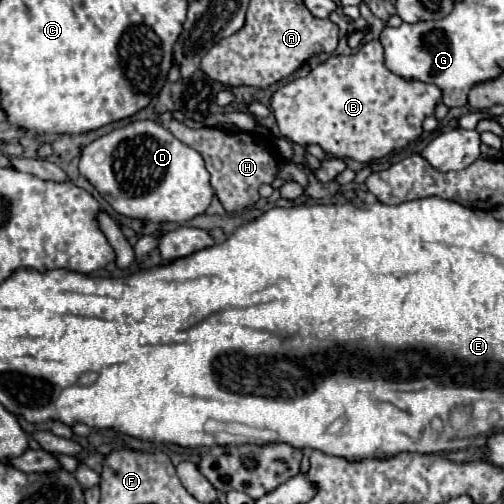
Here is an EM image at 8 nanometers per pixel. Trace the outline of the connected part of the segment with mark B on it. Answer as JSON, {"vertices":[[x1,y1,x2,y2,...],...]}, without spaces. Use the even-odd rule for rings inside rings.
{"vertices":[[371,40,351,56,331,56,319,64,305,78,297,78,271,96,271,110,277,118,277,126,285,138,295,144,321,146,331,158,349,156,359,162,371,162,383,158,391,150,403,148,421,136,421,124,433,114,435,104,441,98,441,90,435,84,423,84,421,80,403,80,395,76,383,64,383,46,379,40]]}

